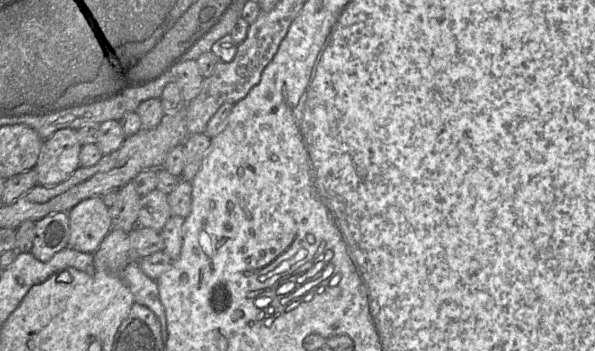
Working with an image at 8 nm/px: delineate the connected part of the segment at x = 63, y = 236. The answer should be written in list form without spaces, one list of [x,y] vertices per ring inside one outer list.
[[[57,212],[35,222],[35,237],[31,253],[41,262],[48,262],[69,242],[69,216]]]

